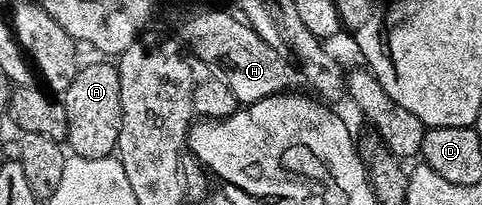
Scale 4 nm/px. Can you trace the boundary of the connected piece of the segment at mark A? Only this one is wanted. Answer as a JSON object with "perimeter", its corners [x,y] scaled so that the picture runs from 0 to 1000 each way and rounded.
{"perimeter":[[[210,298],[218,302],[170,317],[156,390],[147,390],[147,429],[139,429],[131,463],[139,576],[133,688],[145,712],[141,727],[164,771],[224,771],[241,737],[247,683],[247,351],[232,298]]]}

